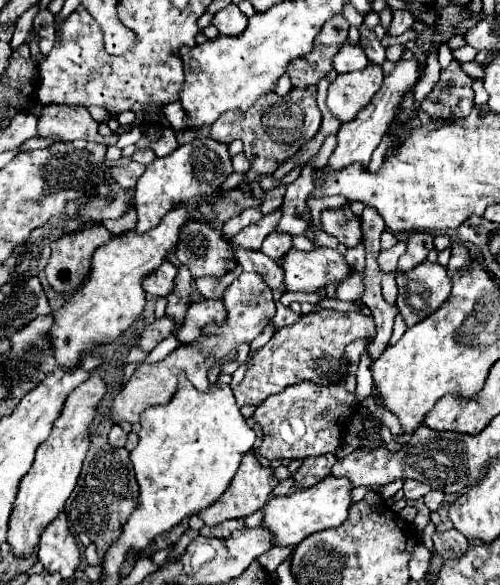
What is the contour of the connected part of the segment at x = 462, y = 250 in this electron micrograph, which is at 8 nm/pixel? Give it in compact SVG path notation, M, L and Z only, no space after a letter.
M452 243L452 257L450 257L450 263L448 263L448 275L452 277L460 267L468 265L472 259L470 259L470 253L464 245L460 243Z

